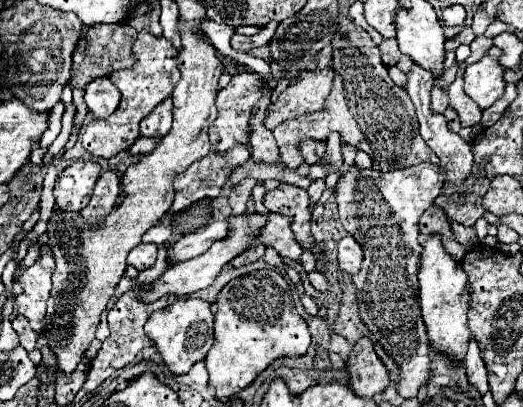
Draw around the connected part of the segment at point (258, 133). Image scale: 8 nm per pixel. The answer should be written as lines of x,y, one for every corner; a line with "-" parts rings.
264,96
260,98
260,102
254,106
252,110
252,136
250,136
250,152
252,152
252,158
256,162
278,162
280,156
278,156
278,148
276,148
276,140
272,136
270,130
264,128
264,116
268,114
268,104
270,104
270,96

